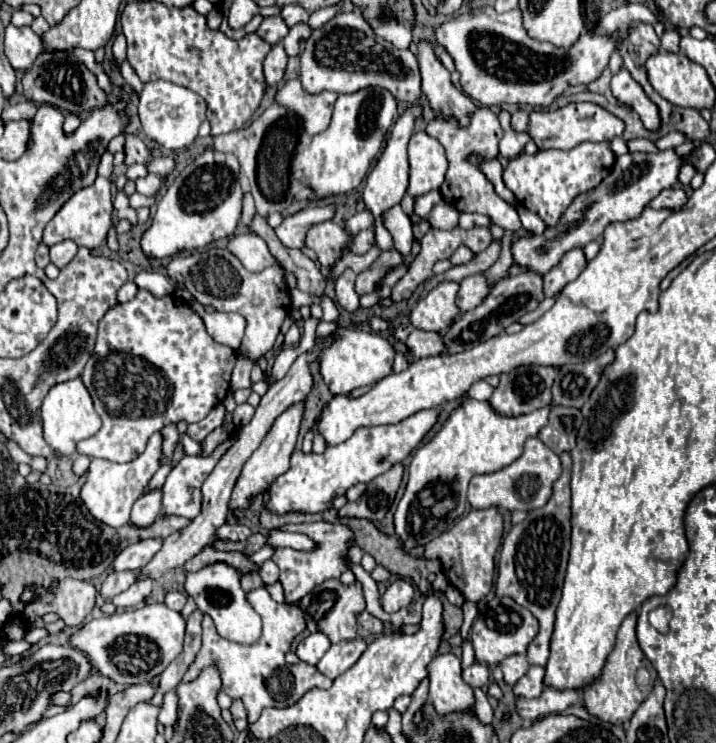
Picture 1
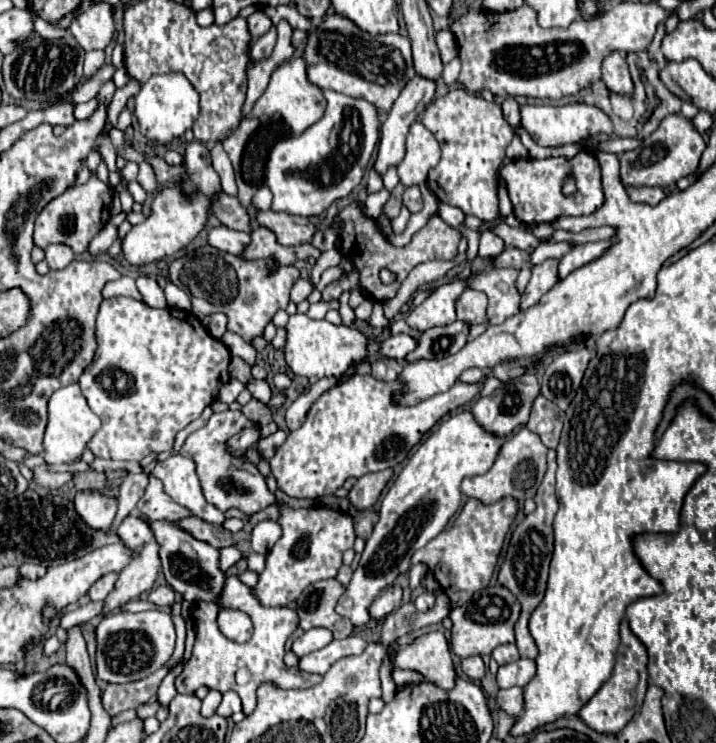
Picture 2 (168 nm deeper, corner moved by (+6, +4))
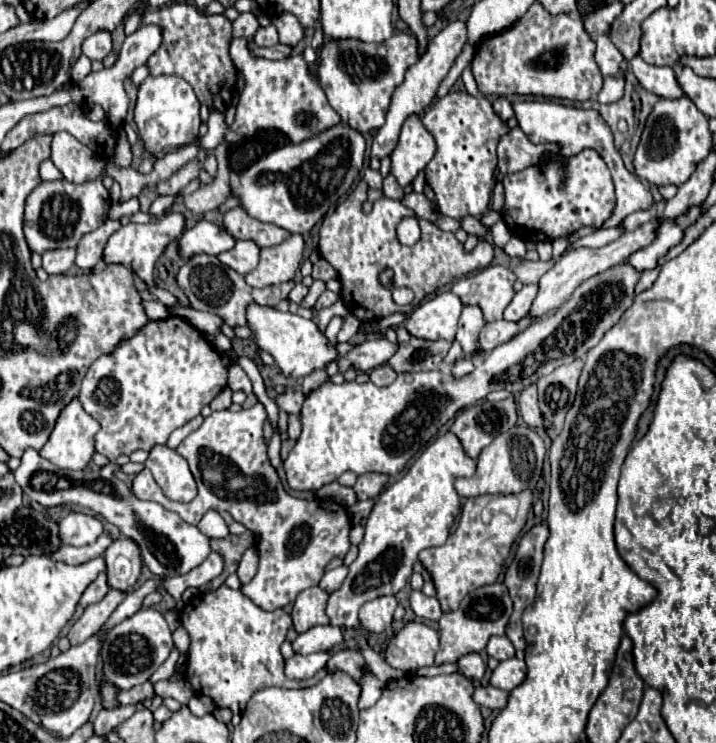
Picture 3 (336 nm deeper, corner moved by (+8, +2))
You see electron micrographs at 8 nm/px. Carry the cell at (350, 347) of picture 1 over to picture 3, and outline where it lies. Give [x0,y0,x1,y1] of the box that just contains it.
[248,304,340,378]

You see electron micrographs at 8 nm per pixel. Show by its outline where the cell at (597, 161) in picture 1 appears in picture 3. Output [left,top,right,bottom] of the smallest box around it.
[502,150,616,240]

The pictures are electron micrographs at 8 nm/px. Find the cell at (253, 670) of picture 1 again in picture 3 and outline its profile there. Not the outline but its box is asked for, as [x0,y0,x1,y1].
[180,584,326,714]

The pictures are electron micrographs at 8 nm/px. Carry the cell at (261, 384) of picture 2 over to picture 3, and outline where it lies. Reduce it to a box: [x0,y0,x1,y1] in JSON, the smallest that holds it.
[132,402,350,610]

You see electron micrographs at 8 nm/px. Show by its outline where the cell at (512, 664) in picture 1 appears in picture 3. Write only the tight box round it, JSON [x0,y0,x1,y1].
[486,636,514,662]

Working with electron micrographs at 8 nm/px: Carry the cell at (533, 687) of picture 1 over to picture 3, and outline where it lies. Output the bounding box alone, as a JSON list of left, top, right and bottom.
[490,658,526,690]

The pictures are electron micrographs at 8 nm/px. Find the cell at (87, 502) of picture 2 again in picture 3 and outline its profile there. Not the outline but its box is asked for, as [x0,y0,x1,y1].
[60,512,104,546]

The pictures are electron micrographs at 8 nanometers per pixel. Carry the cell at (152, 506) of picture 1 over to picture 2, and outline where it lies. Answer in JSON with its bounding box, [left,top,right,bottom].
[116,514,154,554]

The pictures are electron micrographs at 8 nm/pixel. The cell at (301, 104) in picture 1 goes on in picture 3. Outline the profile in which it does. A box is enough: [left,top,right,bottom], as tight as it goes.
[230,38,340,144]

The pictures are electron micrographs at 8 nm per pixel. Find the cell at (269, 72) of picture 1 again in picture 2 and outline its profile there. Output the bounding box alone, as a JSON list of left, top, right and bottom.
[252,26,276,60]

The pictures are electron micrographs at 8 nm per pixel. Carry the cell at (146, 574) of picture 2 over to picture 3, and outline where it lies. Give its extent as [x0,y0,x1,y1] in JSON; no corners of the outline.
[68,590,128,646]

